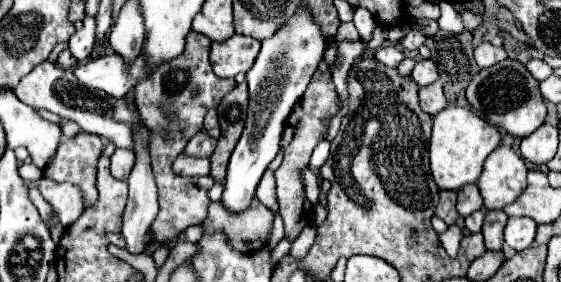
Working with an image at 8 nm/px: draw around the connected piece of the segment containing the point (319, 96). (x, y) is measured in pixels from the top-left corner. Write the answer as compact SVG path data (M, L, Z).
M323 62L307 92L303 94L303 98L295 104L293 112L287 118L287 126L285 132L281 136L281 150L285 154L281 166L275 170L275 180L277 180L277 200L279 200L279 212L285 220L285 236L289 240L295 240L299 236L299 232L311 222L313 218L313 206L305 196L305 188L303 188L303 180L301 180L301 170L309 166L309 152L327 136L327 128L329 128L329 120L337 114L339 110L339 94L335 90L335 84L331 80L331 64Z

